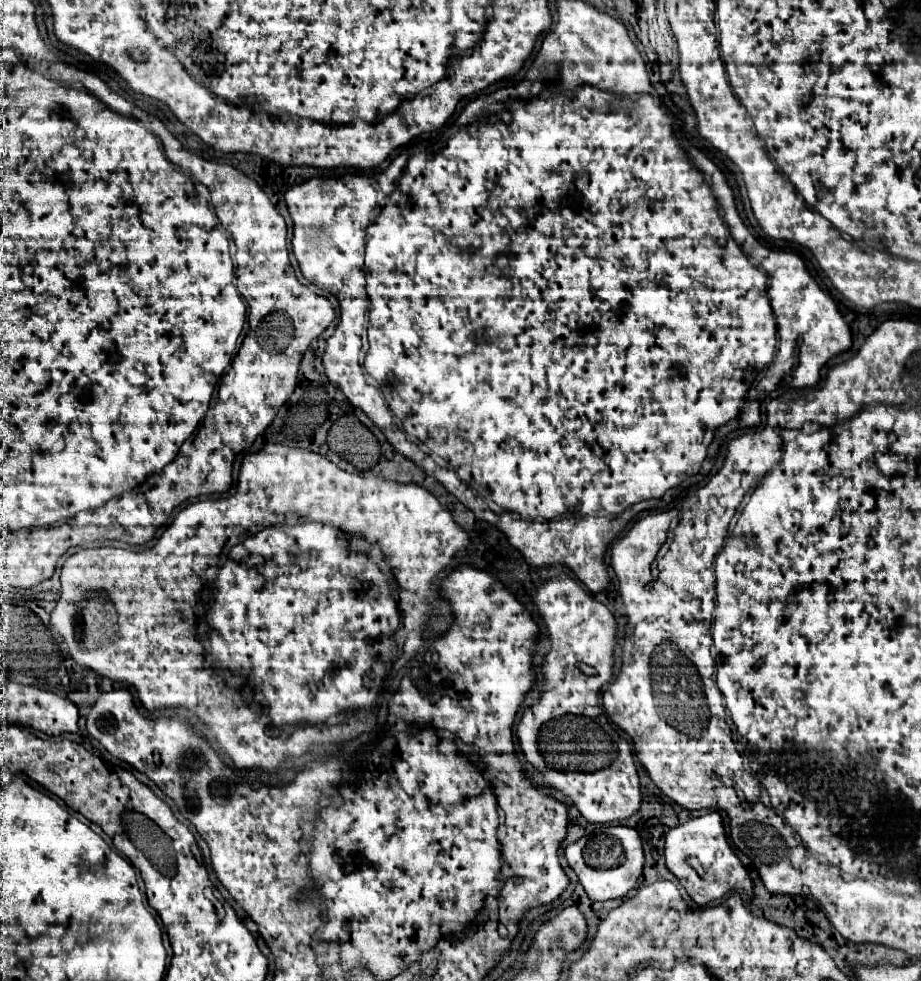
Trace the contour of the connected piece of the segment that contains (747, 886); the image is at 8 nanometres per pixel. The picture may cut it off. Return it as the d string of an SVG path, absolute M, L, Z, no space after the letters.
M716 810L706 816L692 818L682 826L672 828L666 836L664 856L666 856L668 870L680 880L680 884L686 888L688 896L698 906L706 906L708 902L722 898L732 888L742 888L748 896L754 894L752 878L748 876L740 858L730 848L726 830L722 824L722 816Z

